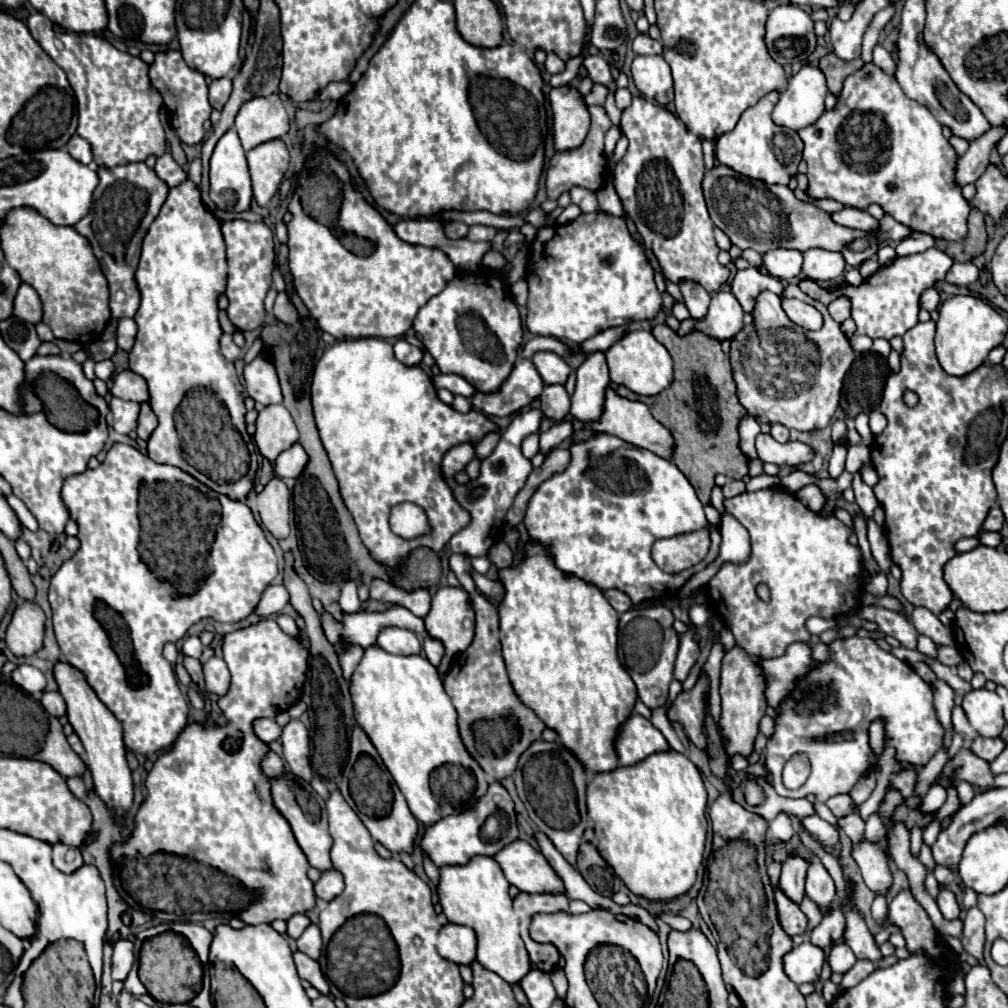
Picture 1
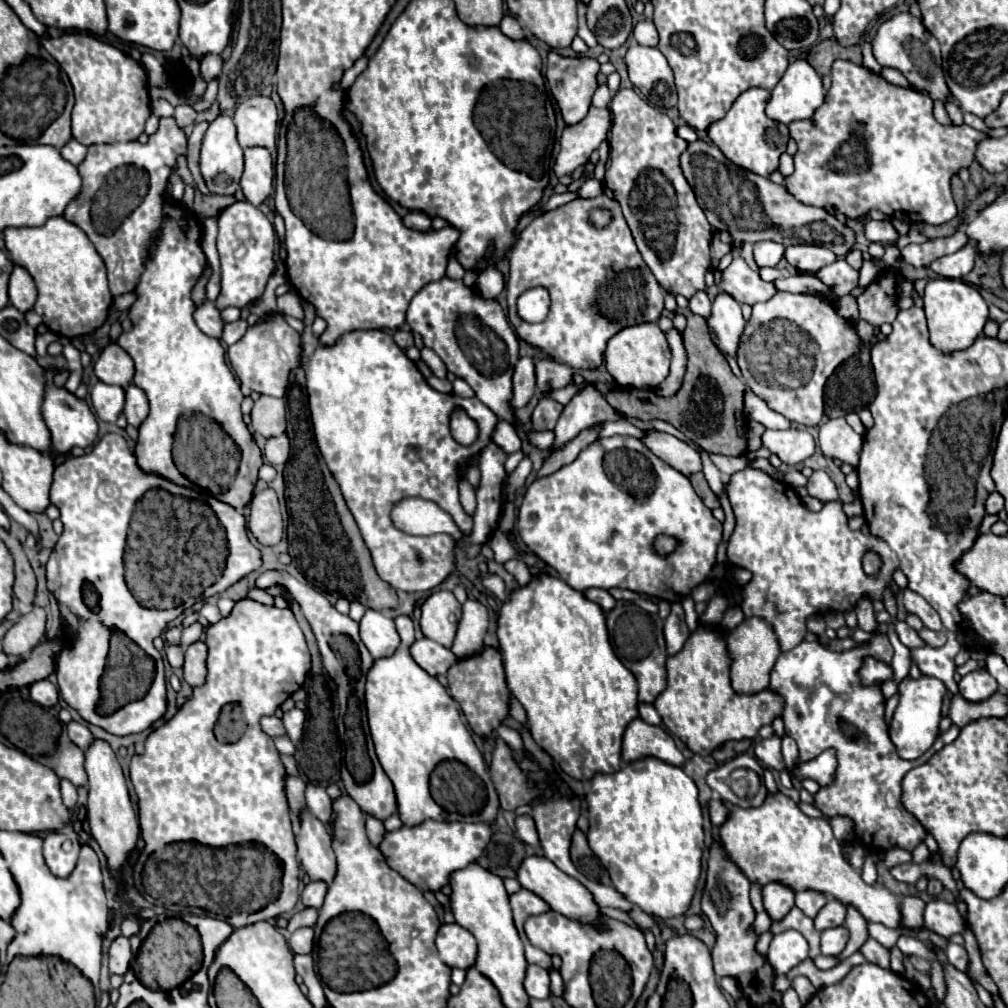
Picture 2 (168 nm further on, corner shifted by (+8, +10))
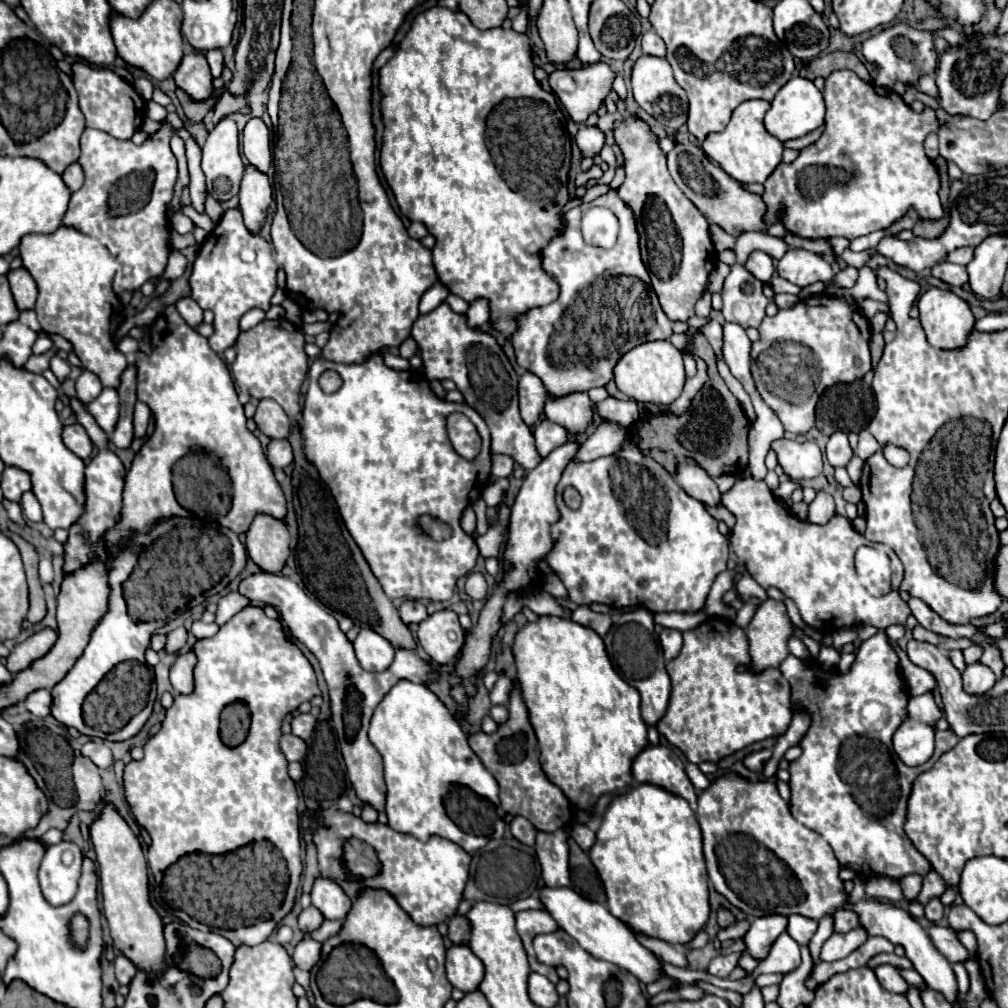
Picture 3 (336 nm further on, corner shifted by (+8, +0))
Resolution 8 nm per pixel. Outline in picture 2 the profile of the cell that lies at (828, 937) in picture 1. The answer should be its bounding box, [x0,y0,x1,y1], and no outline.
[814,900,846,930]

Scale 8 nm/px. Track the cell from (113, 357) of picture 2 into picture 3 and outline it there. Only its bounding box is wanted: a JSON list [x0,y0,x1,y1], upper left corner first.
[18,226,128,388]

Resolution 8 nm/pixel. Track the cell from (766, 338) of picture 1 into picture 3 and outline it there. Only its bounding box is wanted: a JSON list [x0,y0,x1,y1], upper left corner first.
[752,294,870,434]

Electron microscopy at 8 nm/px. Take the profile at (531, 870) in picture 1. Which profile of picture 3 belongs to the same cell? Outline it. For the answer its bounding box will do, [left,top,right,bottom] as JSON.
[538,886,660,984]

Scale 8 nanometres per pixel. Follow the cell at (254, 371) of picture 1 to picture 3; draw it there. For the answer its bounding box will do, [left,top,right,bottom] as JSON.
[230,318,308,418]

